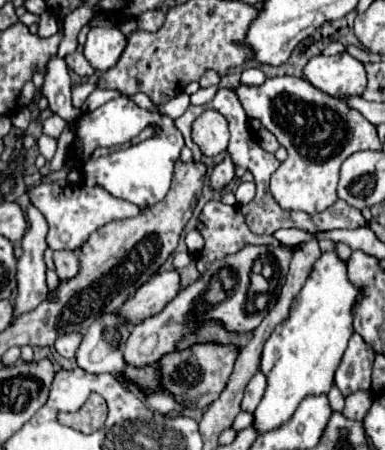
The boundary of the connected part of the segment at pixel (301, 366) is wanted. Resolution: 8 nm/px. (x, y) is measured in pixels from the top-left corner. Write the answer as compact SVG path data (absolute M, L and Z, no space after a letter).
M335 249L323 253L313 263L313 271L291 303L289 317L275 327L263 349L259 369L267 377L267 391L255 409L253 421L259 433L267 433L289 421L303 397L329 393L335 369L353 335L353 307L361 297L363 289L349 281L347 261L343 261Z

